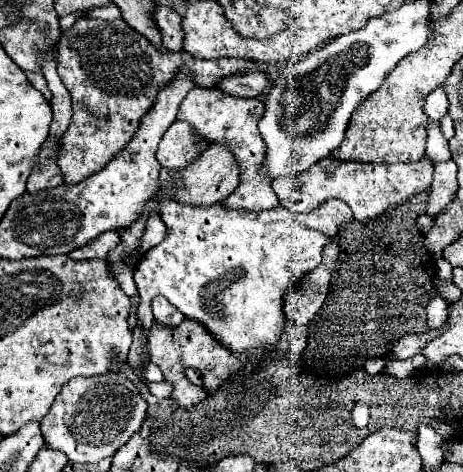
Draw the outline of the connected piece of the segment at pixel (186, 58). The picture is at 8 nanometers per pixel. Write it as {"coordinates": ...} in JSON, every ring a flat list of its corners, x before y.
{"coordinates":[[79,18,65,30,57,42,59,66,57,72,71,92,73,118,61,138,61,154,57,166,63,172,63,186,83,182,85,178,103,170,133,138,141,118,153,108,157,94,181,74,193,76,199,88,219,86,223,78,235,74,259,72,259,62,241,58,201,60,189,52,161,52,151,46,145,36,139,36,121,18,119,20,85,20]]}

